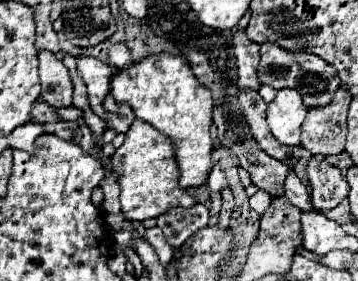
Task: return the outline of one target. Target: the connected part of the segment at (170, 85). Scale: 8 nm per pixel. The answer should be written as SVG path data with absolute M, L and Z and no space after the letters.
M172 54L148 56L134 66L120 70L112 80L110 92L118 104L128 104L136 118L142 118L170 138L180 170L180 186L184 190L206 184L212 170L212 98L198 78L194 78L194 72L184 58Z

